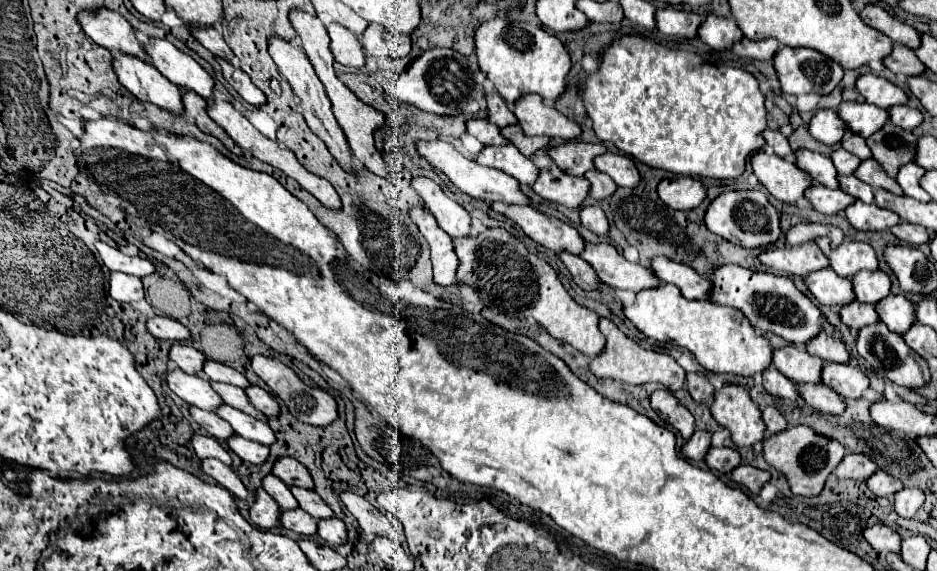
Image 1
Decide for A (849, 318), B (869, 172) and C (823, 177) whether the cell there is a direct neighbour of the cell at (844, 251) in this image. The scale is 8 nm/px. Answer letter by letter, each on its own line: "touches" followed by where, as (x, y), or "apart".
A: apart
B: apart
C: apart

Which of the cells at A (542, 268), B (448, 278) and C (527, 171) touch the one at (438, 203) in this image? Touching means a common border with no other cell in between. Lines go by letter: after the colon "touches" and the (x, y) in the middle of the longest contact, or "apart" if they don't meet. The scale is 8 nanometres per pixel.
A: touches (462, 236)
B: touches (436, 221)
C: apart

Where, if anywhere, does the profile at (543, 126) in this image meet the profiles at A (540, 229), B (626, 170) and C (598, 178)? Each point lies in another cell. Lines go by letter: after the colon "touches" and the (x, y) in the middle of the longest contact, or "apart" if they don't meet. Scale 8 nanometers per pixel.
A: apart
B: apart
C: apart

